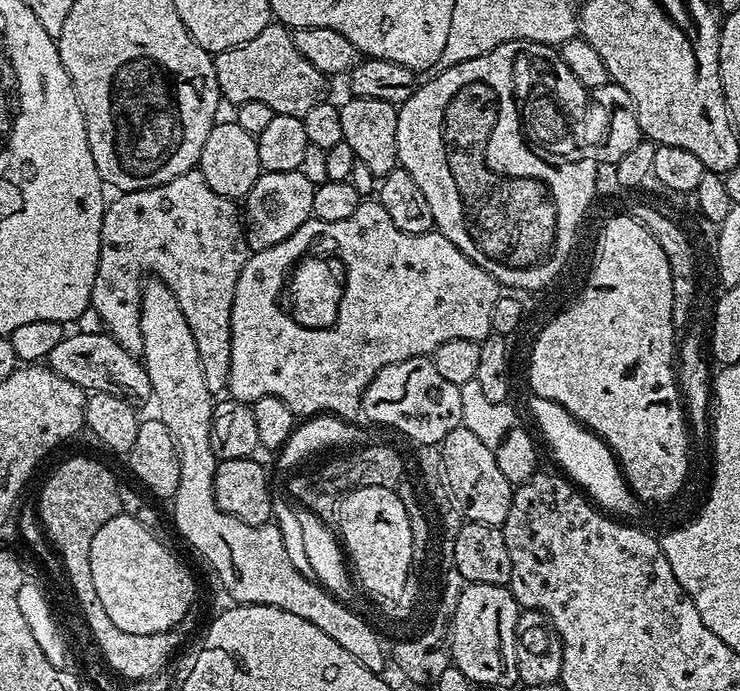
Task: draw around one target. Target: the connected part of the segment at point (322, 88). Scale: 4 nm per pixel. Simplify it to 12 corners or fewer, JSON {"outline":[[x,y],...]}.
{"outline":[[285,25],[215,53],[221,97],[303,118],[326,77]]}

